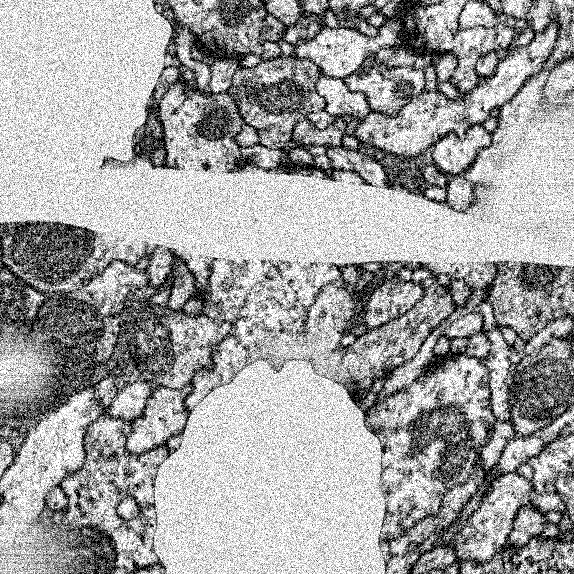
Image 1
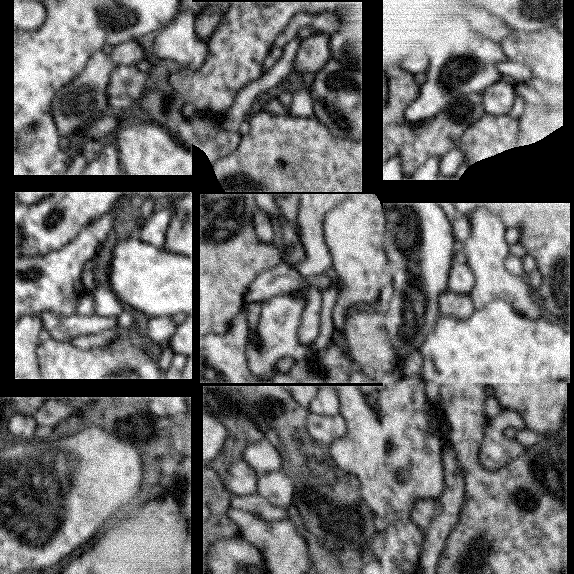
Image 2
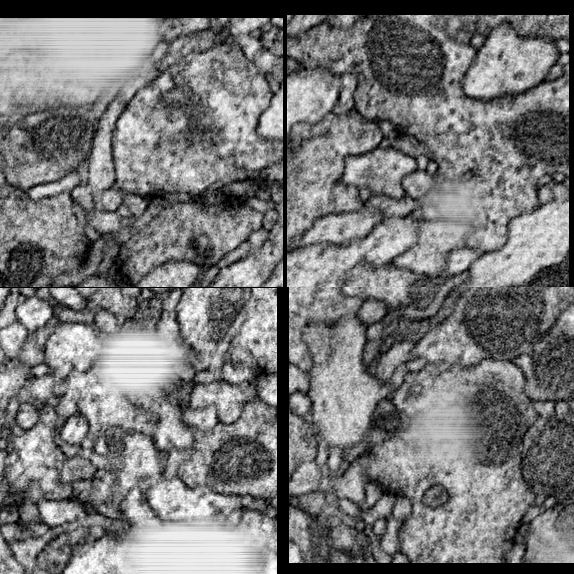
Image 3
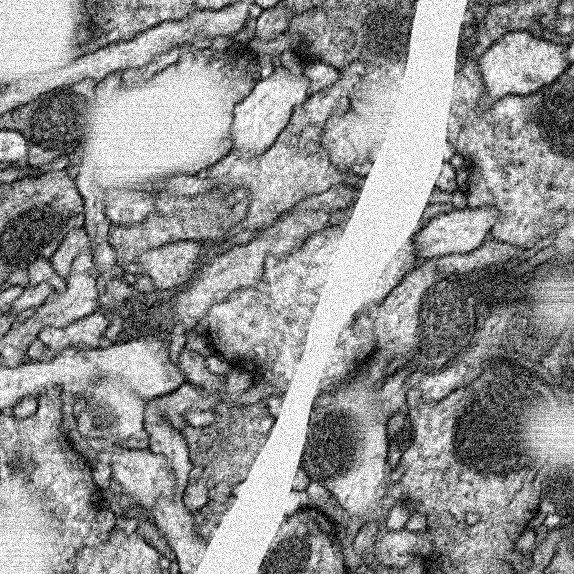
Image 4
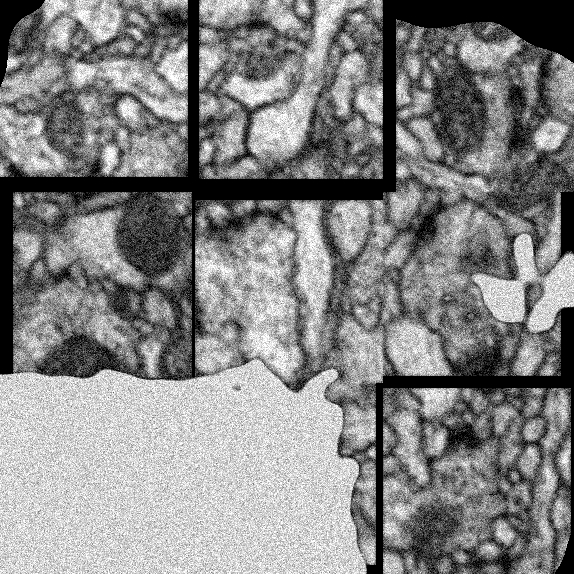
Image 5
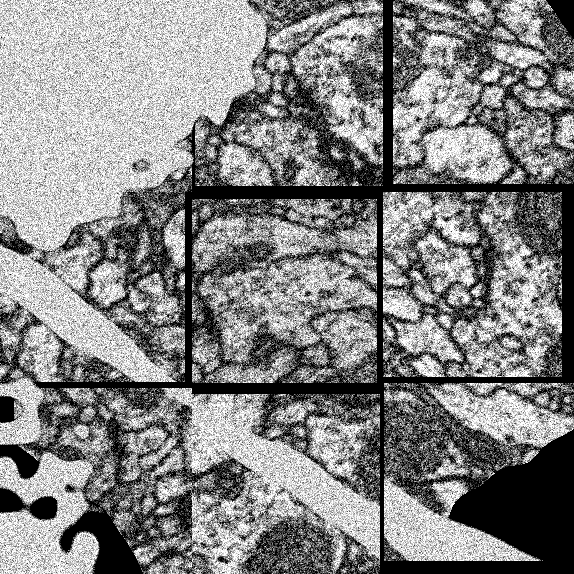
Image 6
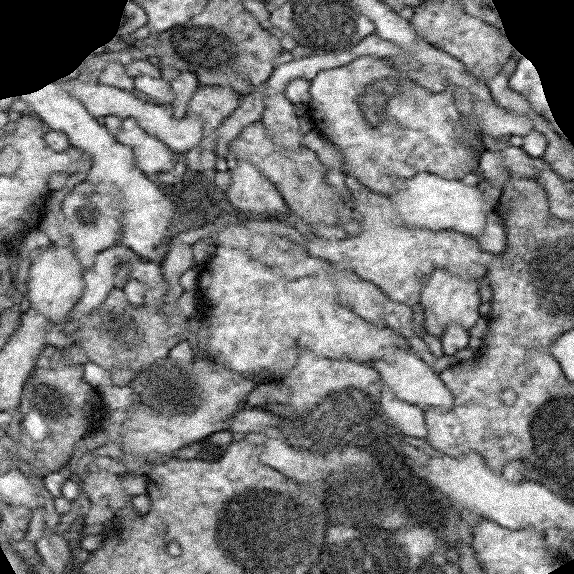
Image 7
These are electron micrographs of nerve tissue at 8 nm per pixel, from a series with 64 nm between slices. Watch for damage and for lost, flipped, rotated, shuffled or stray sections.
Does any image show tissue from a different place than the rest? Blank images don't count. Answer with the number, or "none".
2

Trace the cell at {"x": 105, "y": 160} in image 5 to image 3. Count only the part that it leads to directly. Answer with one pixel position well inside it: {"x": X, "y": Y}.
{"x": 199, "y": 507}

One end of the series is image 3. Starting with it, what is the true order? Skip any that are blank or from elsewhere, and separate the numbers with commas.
3, 6, 1, 7, 4, 5

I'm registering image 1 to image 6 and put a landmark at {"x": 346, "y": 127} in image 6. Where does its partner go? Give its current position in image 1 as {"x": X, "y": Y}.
{"x": 398, "y": 403}

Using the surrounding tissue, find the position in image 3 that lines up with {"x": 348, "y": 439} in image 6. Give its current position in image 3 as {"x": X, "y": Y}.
{"x": 450, "y": 338}

